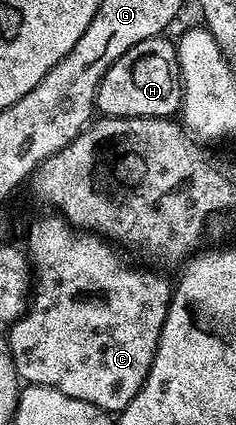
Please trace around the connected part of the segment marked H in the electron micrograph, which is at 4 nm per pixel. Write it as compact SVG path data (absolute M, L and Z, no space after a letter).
M154 37L152 39L145 39L144 42L137 43L136 46L132 46L131 50L126 51L124 54L120 56L109 67L109 69L105 72L104 78L98 84L97 92L94 97L95 109L103 116L103 117L124 117L126 119L130 119L132 117L150 117L150 116L161 116L163 118L170 118L179 113L182 105L182 86L181 86L181 68L178 64L178 53L177 53L177 45L172 41L168 40L168 37Z

